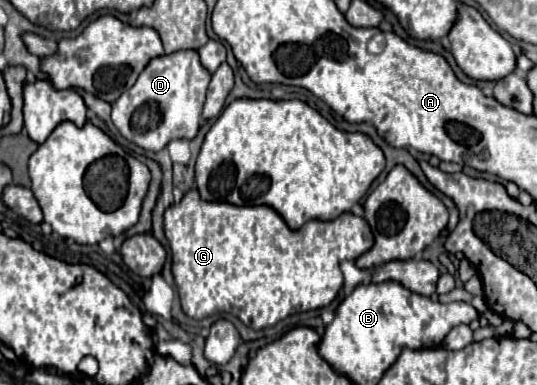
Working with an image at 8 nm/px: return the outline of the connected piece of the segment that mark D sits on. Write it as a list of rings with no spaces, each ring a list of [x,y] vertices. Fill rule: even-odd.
[[[175,51],[155,57],[139,79],[113,103],[113,125],[119,133],[145,151],[161,151],[173,139],[193,139],[201,127],[201,111],[211,73],[201,65],[197,51]]]

